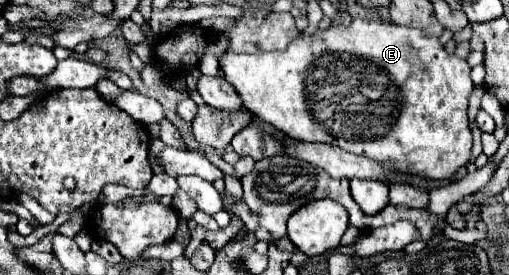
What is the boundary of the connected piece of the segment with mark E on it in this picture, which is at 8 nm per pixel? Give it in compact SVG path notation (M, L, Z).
M353 17L351 27L331 27L325 31L315 31L313 35L299 35L295 41L289 43L285 51L277 53L255 53L255 55L235 55L235 53L225 53L219 59L221 71L233 87L237 87L237 93L241 95L245 107L255 113L259 119L271 123L275 129L281 133L301 139L301 141L313 141L313 143L333 143L349 153L355 155L365 155L377 163L389 163L393 171L405 171L405 173L415 173L427 179L451 179L455 171L471 161L471 147L473 147L473 135L469 129L469 119L467 119L467 99L469 93L473 91L473 81L469 77L471 67L467 65L465 59L459 59L457 55L449 55L443 45L439 43L437 37L427 37L421 35L421 31L413 27L401 27L395 23L383 25L377 21L367 21L361 17Z

